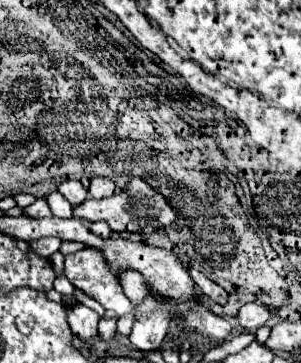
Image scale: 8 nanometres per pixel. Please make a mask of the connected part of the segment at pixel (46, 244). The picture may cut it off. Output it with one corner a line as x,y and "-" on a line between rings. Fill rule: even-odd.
49,236
49,238
37,238
37,240
31,240
27,244
41,258
49,258
53,252
59,250
59,238
53,238
53,236

